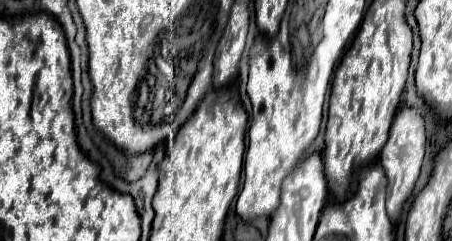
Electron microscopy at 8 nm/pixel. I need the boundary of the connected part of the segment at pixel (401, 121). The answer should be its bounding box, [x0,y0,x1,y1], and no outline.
[380,108,426,222]

